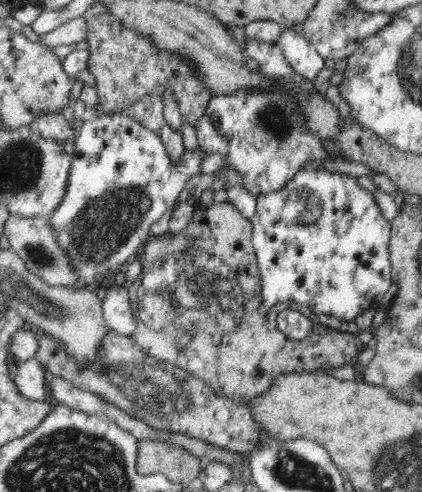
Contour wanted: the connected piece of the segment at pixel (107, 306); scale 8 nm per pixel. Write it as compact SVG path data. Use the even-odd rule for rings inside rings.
M111 288L101 301L103 318L109 329L132 336L137 328L128 288Z

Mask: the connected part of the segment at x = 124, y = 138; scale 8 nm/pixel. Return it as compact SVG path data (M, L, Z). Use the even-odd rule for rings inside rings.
M124 111L120 113L106 113L101 117L83 122L82 126L77 131L76 140L74 142L74 152L71 154L71 165L69 168L68 186L66 186L65 198L62 198L60 206L48 217L48 219L50 219L50 225L52 225L52 229L54 229L54 235L56 235L58 243L60 243L60 247L62 247L62 249L66 251L66 255L70 257L70 265L78 271L80 284L89 288L97 288L101 286L101 283L105 280L105 273L107 273L107 277L111 278L109 274L113 274L115 278L117 273L124 270L124 267L140 253L142 248L144 248L146 241L151 239L152 233L150 231L150 226L170 208L175 198L178 198L178 194L181 194L186 180L192 178L192 176L200 175L200 170L202 170L201 160L206 158L207 155L209 154L206 154L205 150L201 150L201 148L195 151L186 149L183 152L183 157L177 163L174 163L173 158L170 158L170 154L166 151L160 135L154 133L154 131L148 130L133 118L130 118Z

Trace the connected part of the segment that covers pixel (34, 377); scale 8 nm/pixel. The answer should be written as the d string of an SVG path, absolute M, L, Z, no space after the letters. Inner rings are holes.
M36 358L20 362L14 376L14 385L18 393L30 400L44 401L49 398L48 382L44 366Z

